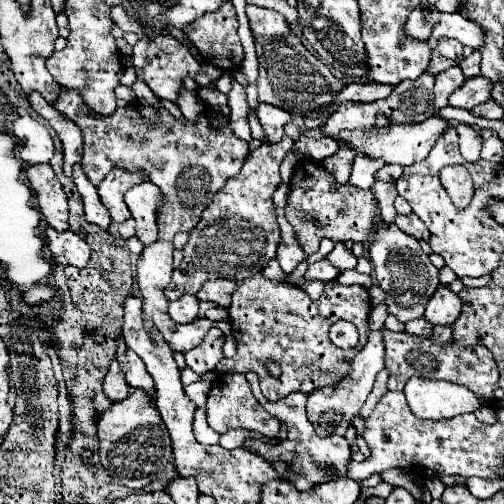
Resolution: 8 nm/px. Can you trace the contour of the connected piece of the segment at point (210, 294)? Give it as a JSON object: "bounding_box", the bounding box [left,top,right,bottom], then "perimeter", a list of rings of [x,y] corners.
{"bounding_box":[197,280,237,308],"perimeter":[[[209,280],[197,292],[197,298],[215,302],[217,306],[223,306],[223,308],[229,308],[231,294],[235,292],[235,288],[237,288],[237,284],[233,280]]]}

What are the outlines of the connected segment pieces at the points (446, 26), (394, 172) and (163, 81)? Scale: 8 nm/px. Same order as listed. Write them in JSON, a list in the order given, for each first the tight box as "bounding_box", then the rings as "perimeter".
[{"bounding_box":[431,14,483,48],"perimeter":[[[443,14],[441,20],[433,26],[431,36],[435,40],[447,36],[447,38],[455,38],[459,40],[463,46],[471,46],[471,48],[481,48],[483,44],[483,30],[473,24],[471,20],[465,20],[461,14]]]},{"bounding_box":[375,164,403,182],"perimeter":[[[387,164],[387,166],[383,166],[381,170],[377,170],[375,180],[381,180],[381,182],[395,182],[395,180],[401,176],[401,172],[403,172],[403,168],[401,168],[401,166]]]},{"bounding_box":[133,36,199,102],"perimeter":[[[145,36],[133,46],[133,66],[137,70],[137,78],[141,78],[159,98],[167,98],[171,102],[177,100],[181,78],[195,76],[199,70],[199,62],[193,58],[187,46],[169,36]]]}]

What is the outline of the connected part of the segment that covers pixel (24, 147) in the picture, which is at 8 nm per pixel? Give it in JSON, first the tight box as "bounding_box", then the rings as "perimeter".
{"bounding_box":[13,116,53,164],"perimeter":[[[23,116],[15,122],[13,136],[17,140],[19,158],[27,164],[45,164],[53,158],[53,140],[45,122]]]}

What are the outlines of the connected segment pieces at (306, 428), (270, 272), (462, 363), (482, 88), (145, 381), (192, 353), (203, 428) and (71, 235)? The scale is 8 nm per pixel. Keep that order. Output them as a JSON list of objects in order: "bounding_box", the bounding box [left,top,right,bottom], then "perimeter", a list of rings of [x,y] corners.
[{"bounding_box":[245,372,351,484],"perimeter":[[[247,372],[247,382],[255,394],[255,398],[267,408],[267,412],[271,412],[275,418],[279,418],[283,424],[287,424],[287,440],[277,444],[277,446],[265,444],[261,440],[245,440],[245,450],[263,457],[271,468],[279,474],[279,478],[295,484],[297,476],[307,478],[311,484],[323,484],[333,480],[333,476],[347,476],[347,466],[351,460],[351,446],[347,442],[347,438],[331,434],[327,438],[319,438],[311,426],[311,422],[305,416],[305,402],[307,402],[307,394],[303,392],[293,392],[287,398],[279,400],[279,402],[269,402],[261,390],[259,390],[259,380],[257,374]]]},{"bounding_box":[261,258,285,282],"perimeter":[[[273,258],[273,260],[269,260],[269,264],[265,266],[265,270],[261,272],[263,276],[267,276],[267,278],[273,278],[273,280],[279,280],[279,282],[283,282],[285,280],[285,272],[281,270],[281,266],[279,266],[279,262]]]},{"bounding_box":[383,330,499,408],"perimeter":[[[391,330],[383,332],[383,344],[385,344],[385,368],[389,372],[387,390],[391,390],[391,392],[403,390],[405,382],[411,376],[435,378],[435,380],[447,380],[447,382],[469,388],[471,392],[475,392],[479,396],[479,400],[483,404],[487,404],[491,408],[493,408],[493,404],[497,404],[493,398],[493,390],[497,388],[499,372],[497,372],[493,354],[485,346],[479,346],[479,344],[477,346],[457,346],[453,342],[443,346],[443,344],[433,344],[433,340],[429,340],[429,338],[405,336],[405,332],[391,332]]]},{"bounding_box":[449,74,491,110],"perimeter":[[[479,74],[475,78],[469,78],[461,88],[457,88],[457,92],[453,92],[453,96],[449,98],[449,104],[473,110],[477,104],[483,104],[487,100],[491,100],[491,82],[489,78]]]},{"bounding_box":[125,350,155,396],"perimeter":[[[127,350],[127,366],[129,366],[129,372],[125,374],[127,382],[131,388],[141,388],[143,392],[147,392],[149,396],[155,394],[155,388],[153,388],[153,378],[149,376],[149,372],[145,370],[145,364],[143,360],[133,352],[133,350]]]},{"bounding_box":[185,328,225,374],"perimeter":[[[211,328],[207,332],[207,336],[203,338],[203,342],[185,354],[187,366],[197,374],[205,374],[209,370],[215,370],[217,362],[223,358],[223,352],[221,352],[223,340],[225,340],[223,332],[219,328]]]},{"bounding_box":[193,406,219,444],"perimeter":[[[205,406],[195,410],[195,420],[193,420],[193,434],[201,444],[217,444],[219,442],[219,434],[207,424],[207,416],[205,416]]]},{"bounding_box":[45,228,91,268],"perimeter":[[[45,228],[45,236],[49,242],[49,250],[53,252],[53,256],[63,256],[67,258],[69,266],[77,266],[77,268],[85,268],[89,258],[91,258],[91,248],[87,246],[87,242],[77,236],[75,232],[67,230],[67,232],[57,232],[53,228]]]}]

